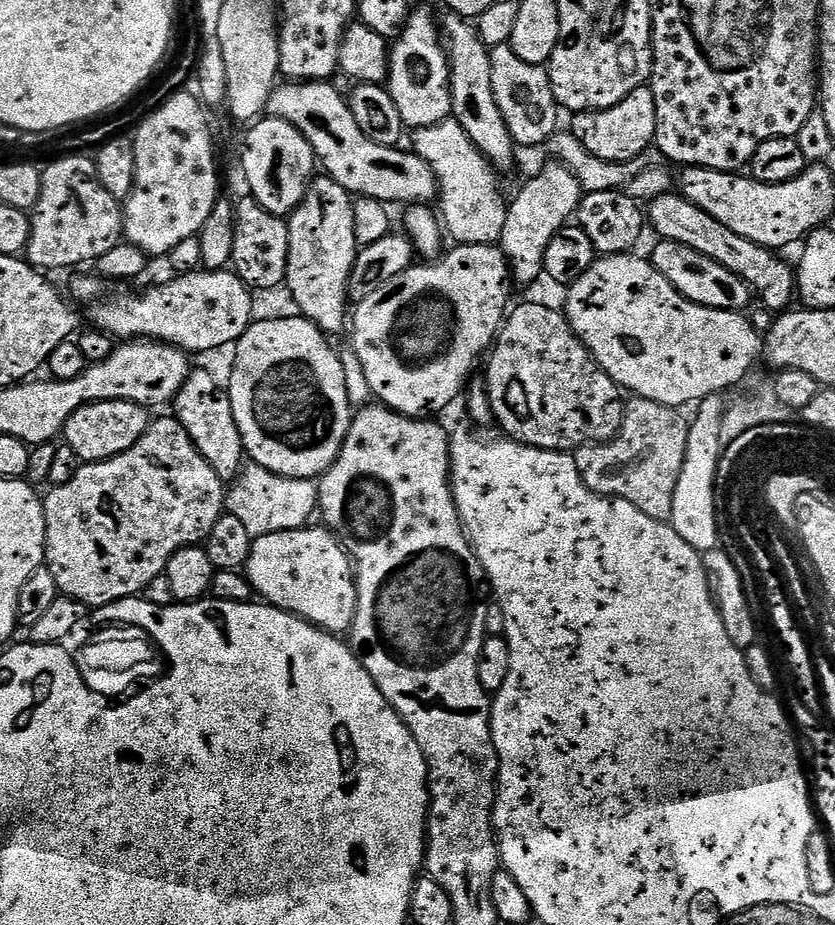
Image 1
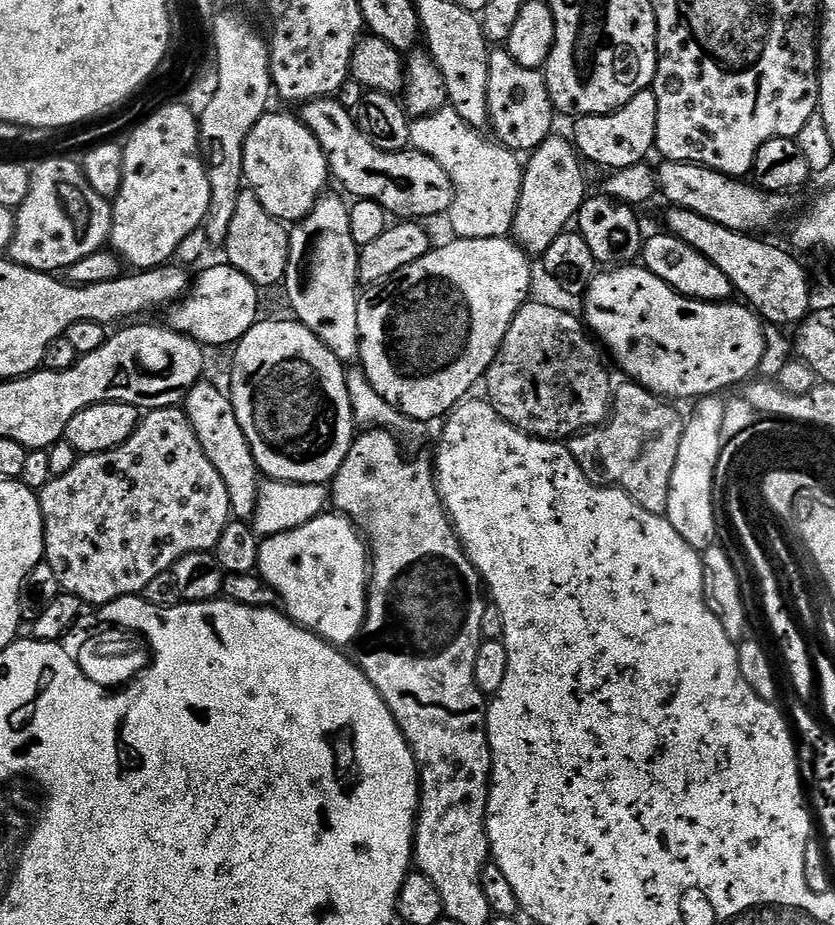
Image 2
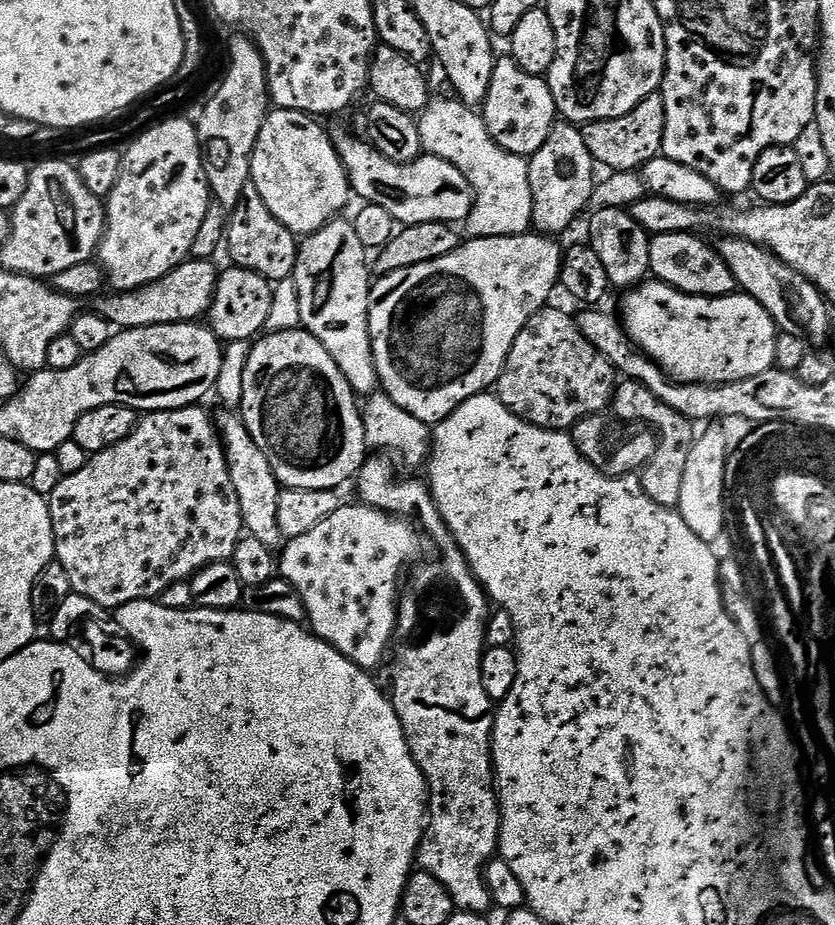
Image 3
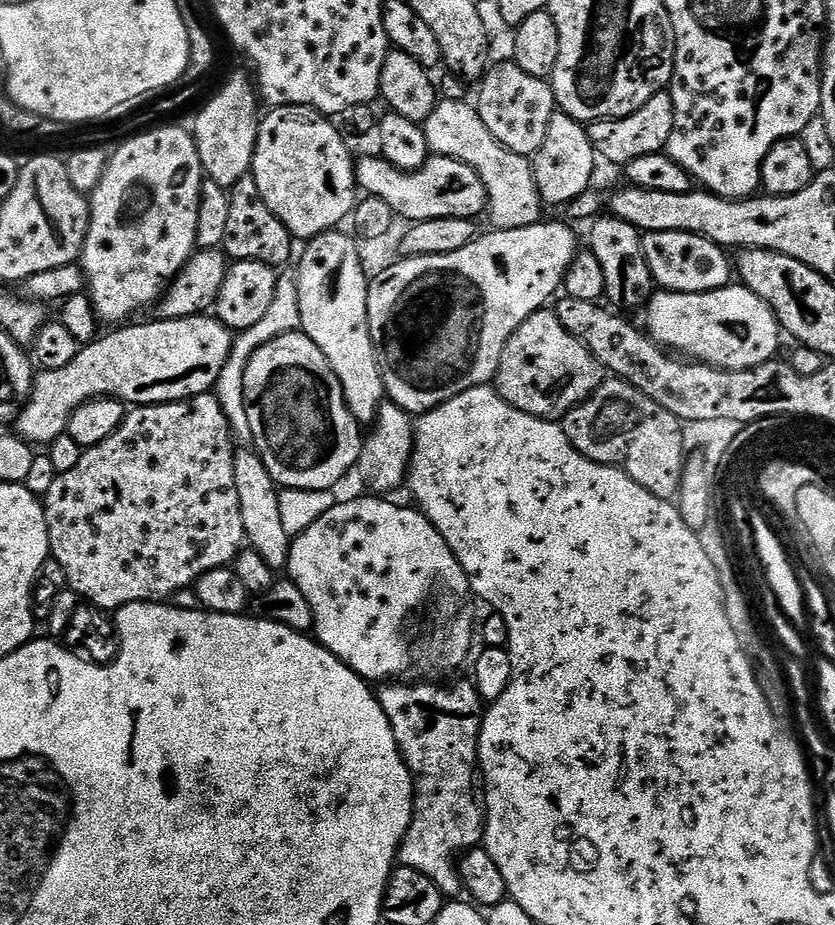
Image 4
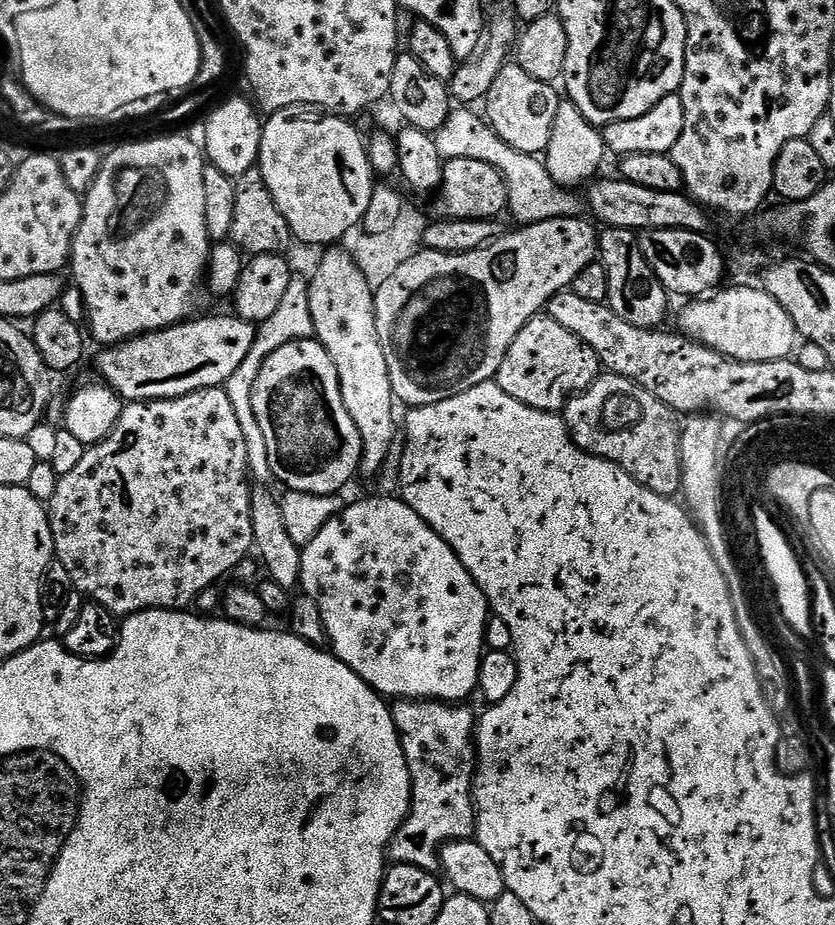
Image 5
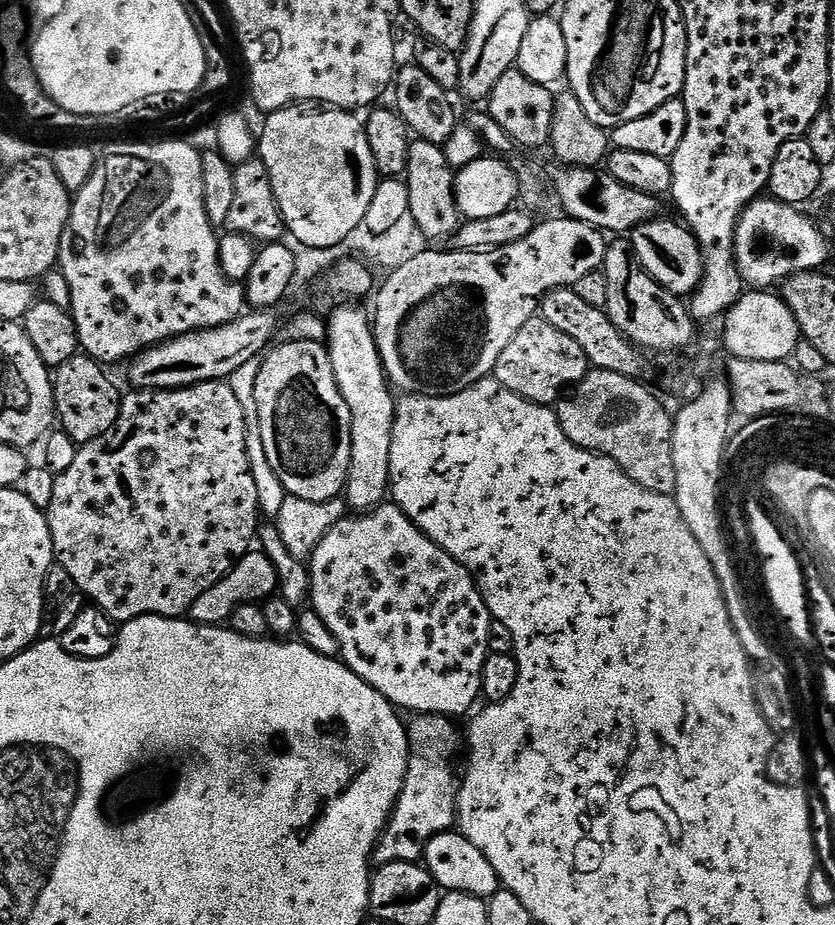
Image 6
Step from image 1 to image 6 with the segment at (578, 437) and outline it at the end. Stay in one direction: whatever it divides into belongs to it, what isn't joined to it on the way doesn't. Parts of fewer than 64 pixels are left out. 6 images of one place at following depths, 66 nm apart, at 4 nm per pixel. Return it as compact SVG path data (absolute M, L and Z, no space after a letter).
M537 314L510 338L510 346L502 350L502 358L498 358L494 379L500 383L501 388L518 394L523 400L545 406L555 405L562 393L572 385L580 383L582 377L587 376L590 365L582 346L574 342L562 330L554 330L550 322Z

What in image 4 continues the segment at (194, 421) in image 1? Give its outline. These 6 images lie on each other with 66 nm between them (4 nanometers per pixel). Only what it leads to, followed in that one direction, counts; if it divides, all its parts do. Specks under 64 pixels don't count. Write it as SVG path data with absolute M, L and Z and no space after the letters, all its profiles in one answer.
M237 451L234 455L234 484L238 486L238 506L242 506L242 526L244 539L258 554L262 554L262 562L274 570L288 567L293 537L286 534L282 526L282 514L278 510L278 498L281 489L276 479L266 470L262 458L255 451Z

